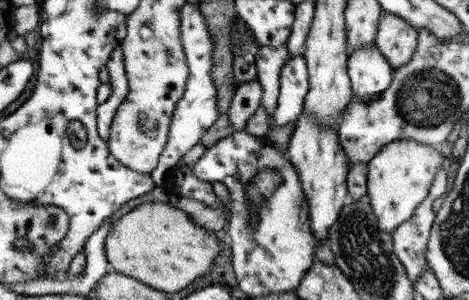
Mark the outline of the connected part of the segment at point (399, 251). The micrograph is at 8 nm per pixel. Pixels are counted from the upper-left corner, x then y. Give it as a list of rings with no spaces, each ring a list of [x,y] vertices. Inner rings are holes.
[[[440,171],[436,175],[427,199],[414,211],[414,216],[392,234],[395,256],[405,265],[406,275],[413,284],[429,267],[426,260],[426,245],[430,242],[430,232],[437,219],[437,215],[433,211],[433,202],[443,198],[447,185],[449,185],[447,172]]]

